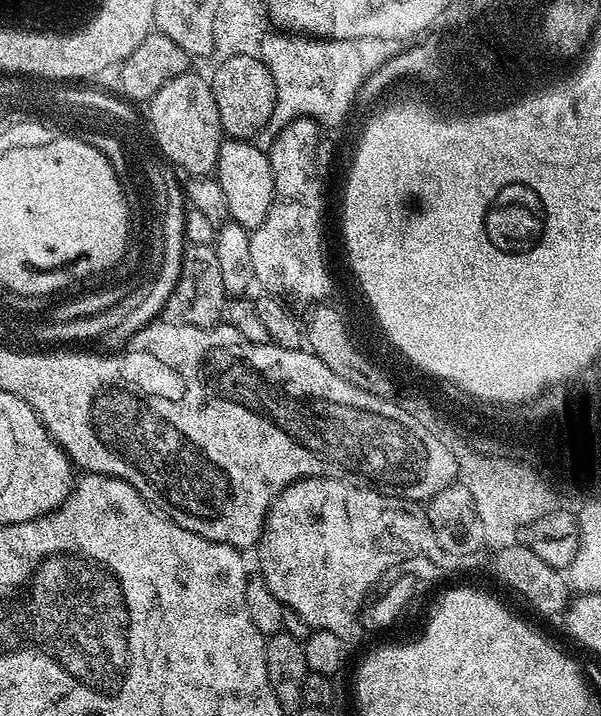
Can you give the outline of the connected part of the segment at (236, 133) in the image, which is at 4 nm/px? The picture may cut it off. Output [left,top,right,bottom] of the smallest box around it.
[210,57,274,140]

